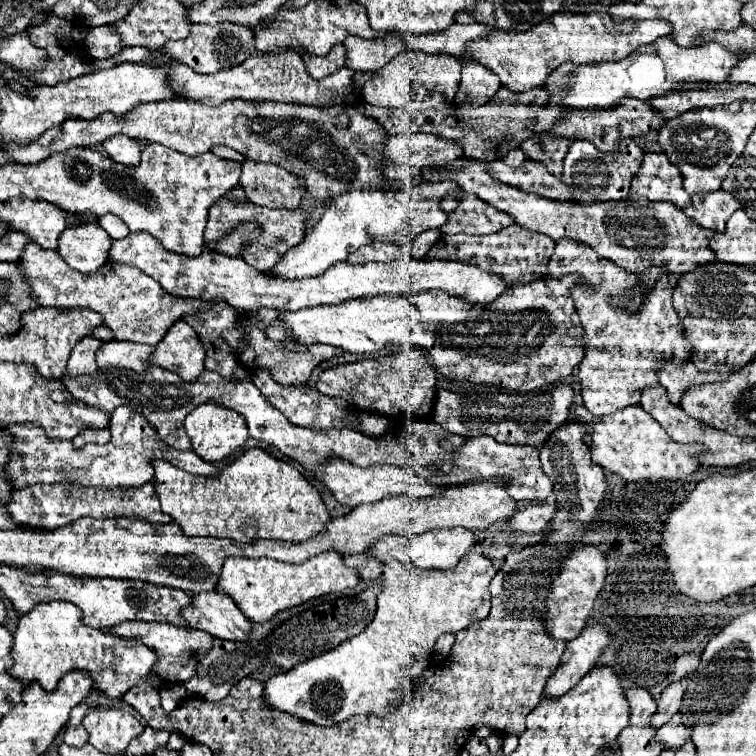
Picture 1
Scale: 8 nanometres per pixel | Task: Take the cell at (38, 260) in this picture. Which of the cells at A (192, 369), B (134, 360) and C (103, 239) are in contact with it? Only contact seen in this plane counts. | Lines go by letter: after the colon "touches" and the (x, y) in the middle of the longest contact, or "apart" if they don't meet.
A: touches (167, 331)
B: touches (134, 341)
C: touches (76, 269)

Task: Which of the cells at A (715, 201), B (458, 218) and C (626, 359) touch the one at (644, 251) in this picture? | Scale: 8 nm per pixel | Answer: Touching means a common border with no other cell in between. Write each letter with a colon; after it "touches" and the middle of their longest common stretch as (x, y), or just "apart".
A: touches (696, 221)
B: touches (491, 205)
C: touches (594, 250)

